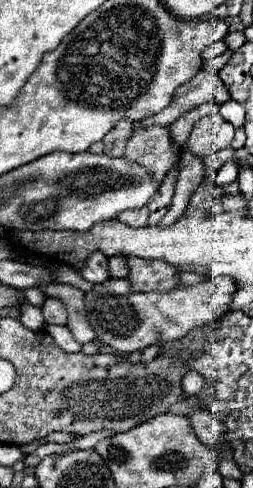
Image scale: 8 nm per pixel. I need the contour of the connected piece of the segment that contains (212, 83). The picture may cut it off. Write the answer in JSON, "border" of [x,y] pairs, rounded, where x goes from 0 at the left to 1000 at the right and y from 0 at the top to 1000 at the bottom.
{"border":[[[794,137],[794,145],[779,145],[779,154],[763,162],[747,162],[739,170],[700,178],[676,211],[628,236],[605,236],[597,244],[534,252],[534,260],[676,256],[708,236],[723,236],[731,227],[755,227],[763,219],[779,219],[794,211],[818,211],[818,207],[889,211],[897,203],[905,203],[905,186],[889,182],[874,158],[858,150]]]}

